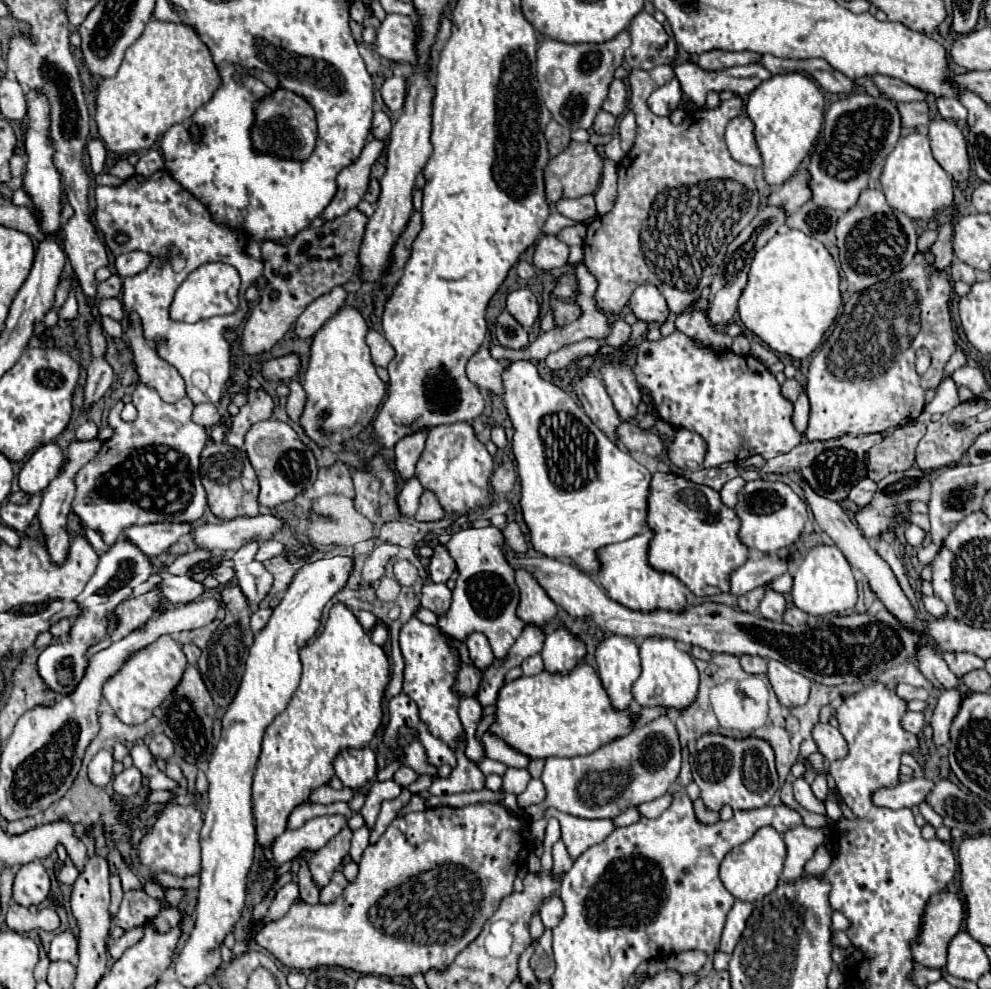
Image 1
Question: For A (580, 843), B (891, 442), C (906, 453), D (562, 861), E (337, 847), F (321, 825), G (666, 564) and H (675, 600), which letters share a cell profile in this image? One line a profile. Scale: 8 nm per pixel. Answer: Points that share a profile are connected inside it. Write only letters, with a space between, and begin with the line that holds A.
A
B C
D
E
F
G
H

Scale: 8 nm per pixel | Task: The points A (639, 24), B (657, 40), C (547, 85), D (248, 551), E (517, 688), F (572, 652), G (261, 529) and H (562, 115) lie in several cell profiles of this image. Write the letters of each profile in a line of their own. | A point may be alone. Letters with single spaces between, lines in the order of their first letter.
A B
C H
D
E
F
G

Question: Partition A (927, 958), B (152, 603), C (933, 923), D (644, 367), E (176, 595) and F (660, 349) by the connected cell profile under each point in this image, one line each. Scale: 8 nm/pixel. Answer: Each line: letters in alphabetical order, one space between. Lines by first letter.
A C
B
D F
E

